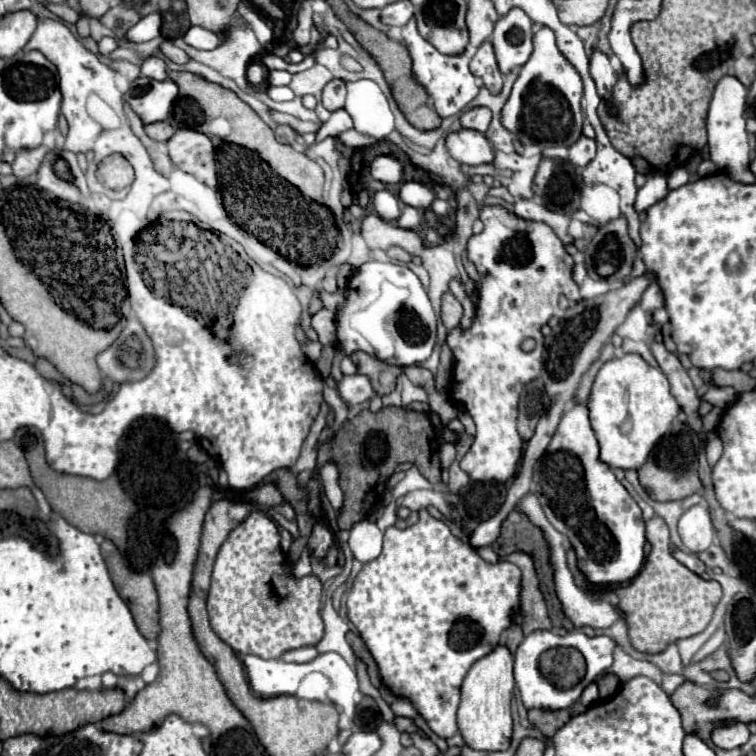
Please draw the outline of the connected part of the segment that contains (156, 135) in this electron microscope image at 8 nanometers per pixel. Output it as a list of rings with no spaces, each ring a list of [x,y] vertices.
[[[154,123],[150,127],[144,127],[146,129],[146,135],[154,141],[168,141],[172,135],[174,135],[174,127],[168,125],[168,123]]]

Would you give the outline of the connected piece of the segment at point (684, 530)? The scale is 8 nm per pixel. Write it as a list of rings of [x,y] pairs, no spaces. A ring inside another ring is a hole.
[[[700,503],[690,507],[678,521],[678,533],[682,537],[682,545],[690,553],[706,551],[714,541],[714,527],[710,521],[708,505]]]

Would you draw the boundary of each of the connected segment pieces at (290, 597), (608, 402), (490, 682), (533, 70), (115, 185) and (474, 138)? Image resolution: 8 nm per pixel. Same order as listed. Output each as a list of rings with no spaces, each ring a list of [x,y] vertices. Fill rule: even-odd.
[[[252,511],[222,543],[208,593],[208,617],[214,633],[236,653],[278,659],[284,651],[316,645],[324,637],[320,617],[322,583],[316,575],[296,579],[280,547],[276,523],[264,511]]]
[[[624,355],[604,363],[592,385],[588,407],[600,445],[600,459],[620,469],[640,469],[652,447],[680,413],[662,369],[648,365],[640,355]]]
[[[498,645],[490,655],[482,657],[472,665],[462,681],[462,699],[458,707],[458,729],[464,743],[476,751],[506,751],[512,737],[512,717],[510,699],[514,689],[514,657],[504,647]]]
[[[542,27],[534,35],[534,51],[528,63],[522,67],[512,95],[502,109],[502,125],[514,133],[520,143],[530,145],[538,143],[542,147],[556,145],[574,145],[582,135],[584,113],[580,107],[582,99],[582,79],[578,71],[568,63],[568,59],[556,47],[554,33],[548,27]]]
[[[114,153],[98,163],[96,177],[106,189],[122,191],[130,187],[130,183],[134,181],[134,169],[126,157],[122,157],[120,153]]]
[[[460,129],[460,131],[448,133],[446,147],[448,147],[448,153],[458,163],[482,165],[482,163],[490,163],[490,159],[494,159],[494,149],[480,131]]]

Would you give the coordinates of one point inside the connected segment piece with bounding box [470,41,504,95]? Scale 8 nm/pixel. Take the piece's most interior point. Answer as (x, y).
(484, 65)

